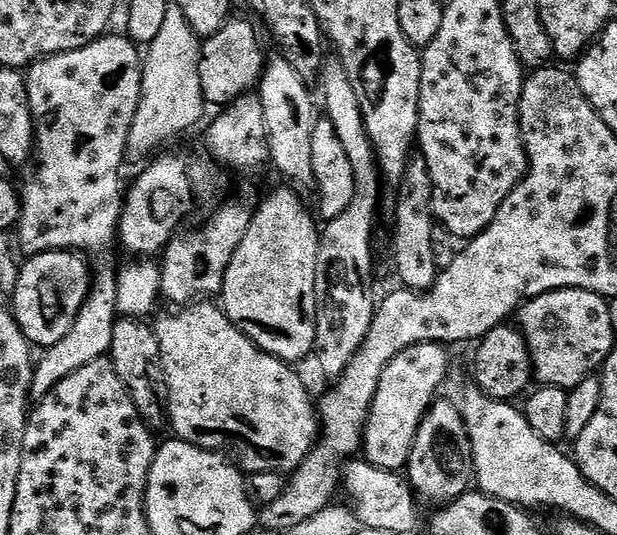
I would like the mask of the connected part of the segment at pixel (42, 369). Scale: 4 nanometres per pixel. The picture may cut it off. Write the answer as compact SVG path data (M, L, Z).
M102 262L92 270L92 289L86 298L86 303L76 316L76 324L70 329L70 334L64 336L57 346L51 346L45 351L42 359L38 358L30 386L31 399L37 400L48 396L64 376L72 376L76 368L84 368L84 364L92 364L92 360L105 358L110 353L112 344L112 328L119 320L116 292L118 291L118 270L110 262Z

